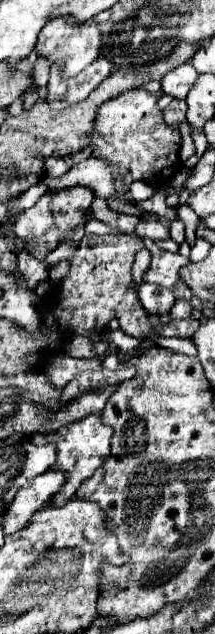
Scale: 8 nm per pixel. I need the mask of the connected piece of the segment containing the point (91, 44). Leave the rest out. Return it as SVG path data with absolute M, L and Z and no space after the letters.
M51 20L43 26L43 30L37 36L35 44L35 54L43 56L51 64L57 64L61 68L61 76L75 76L79 74L85 66L89 66L93 60L99 58L99 48L103 44L103 36L97 26L87 26L87 24L73 24L69 20Z

